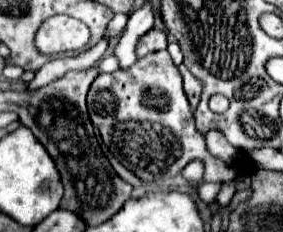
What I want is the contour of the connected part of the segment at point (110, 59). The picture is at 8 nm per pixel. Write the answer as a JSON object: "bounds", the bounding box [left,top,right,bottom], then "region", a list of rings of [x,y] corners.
{"bounds":[99,32,122,73],"region":[[[122,32],[109,43],[109,49],[105,51],[105,57],[103,57],[103,59],[101,59],[101,63],[99,63],[101,73],[109,73],[109,71],[117,71],[117,69],[121,69],[121,67],[119,67],[119,63],[117,63],[119,59],[117,59],[117,57],[115,57],[115,53],[113,53],[113,47],[117,45],[121,35]]]}

